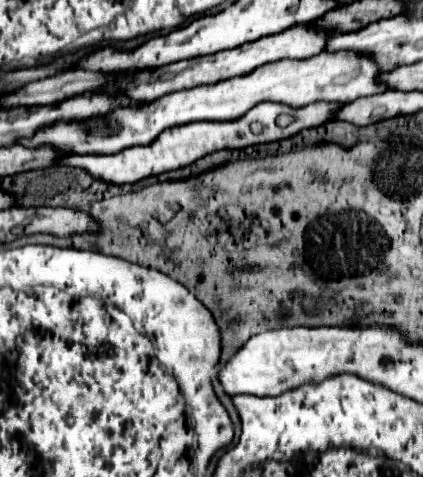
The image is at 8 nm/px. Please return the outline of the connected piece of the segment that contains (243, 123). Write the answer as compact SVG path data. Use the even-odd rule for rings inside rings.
M260 103L252 107L246 115L242 115L236 121L196 121L196 123L186 123L178 125L172 129L164 129L152 141L150 145L144 147L128 147L122 149L114 155L68 155L60 165L70 165L70 167L82 167L86 169L92 177L104 179L108 183L136 183L140 179L146 179L150 175L160 175L172 169L186 167L194 163L196 159L220 151L220 149L242 149L248 145L256 143L270 143L270 141L280 141L286 137L292 137L300 133L302 129L318 127L334 117L334 109L338 109L340 103L312 103L302 109L292 109L288 105L280 103Z

